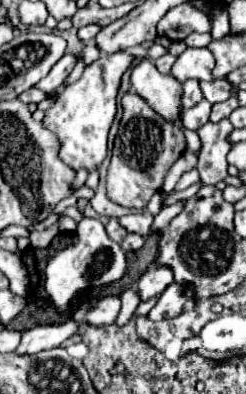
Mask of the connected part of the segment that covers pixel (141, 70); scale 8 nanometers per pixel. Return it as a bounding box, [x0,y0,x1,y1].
[132,59,184,121]

